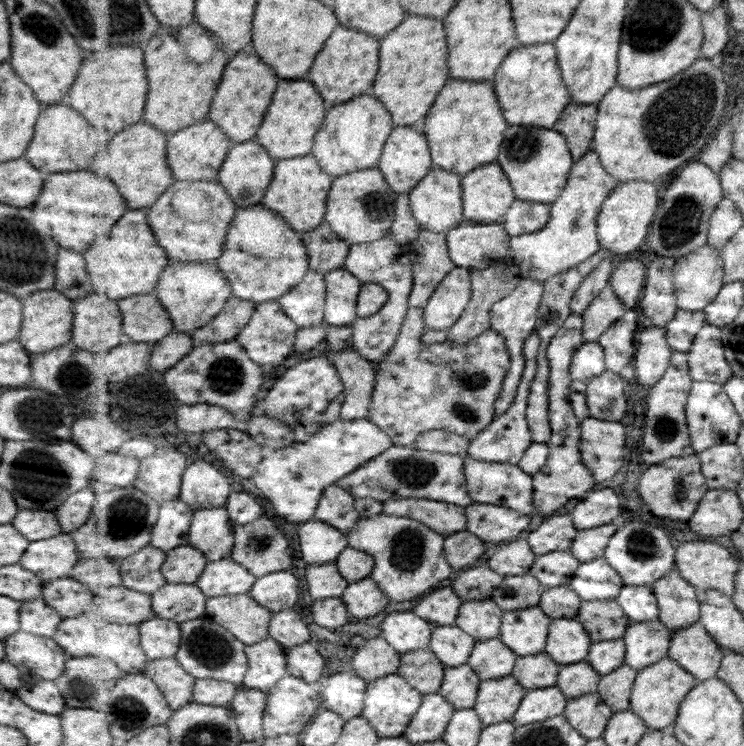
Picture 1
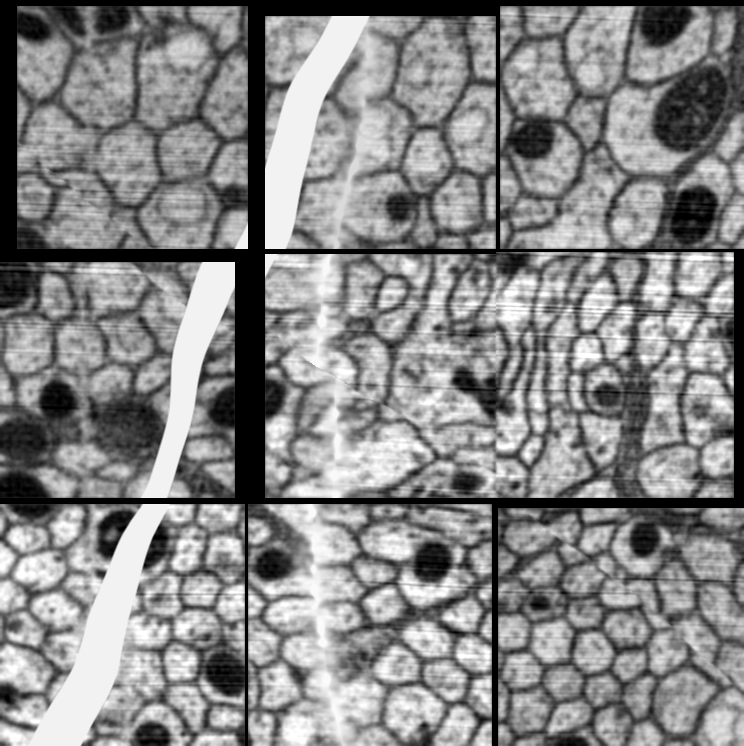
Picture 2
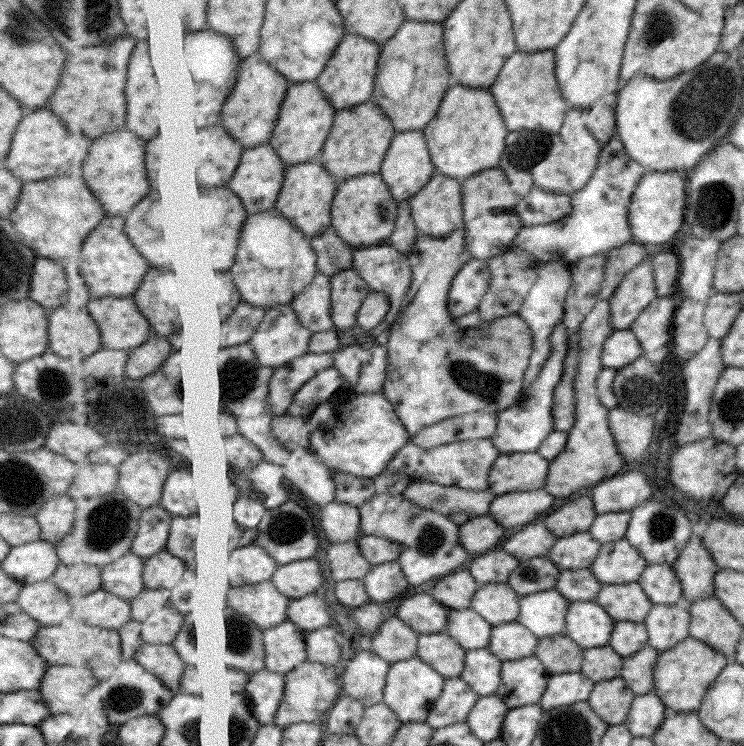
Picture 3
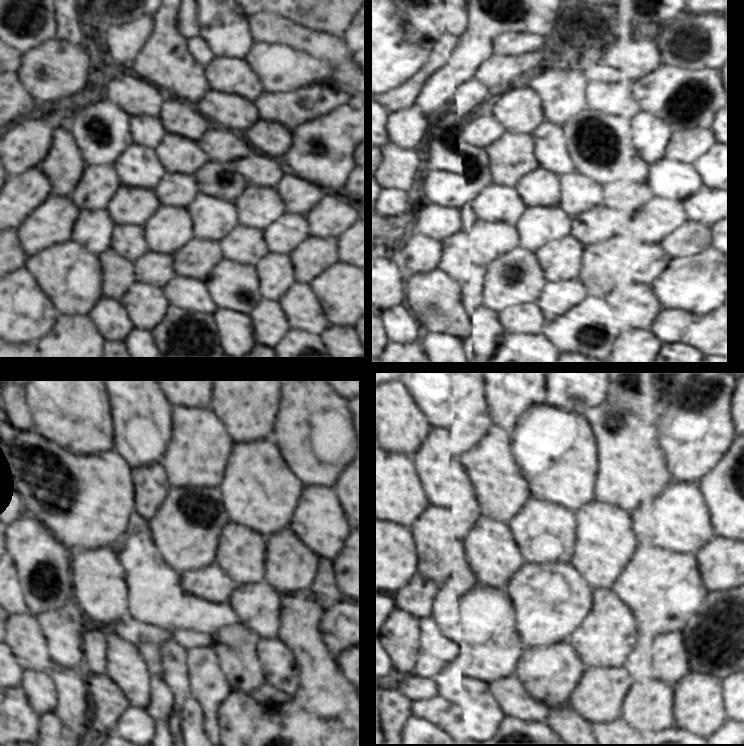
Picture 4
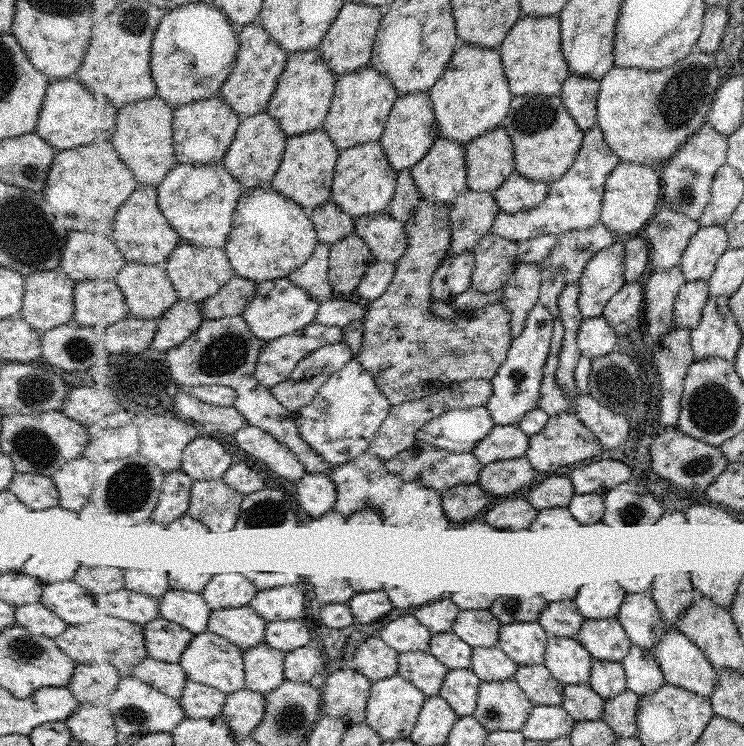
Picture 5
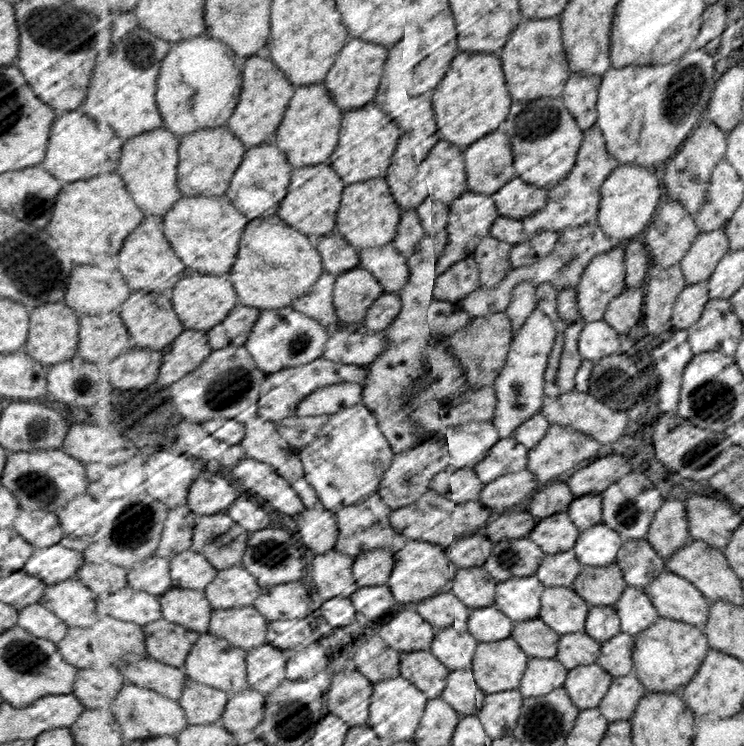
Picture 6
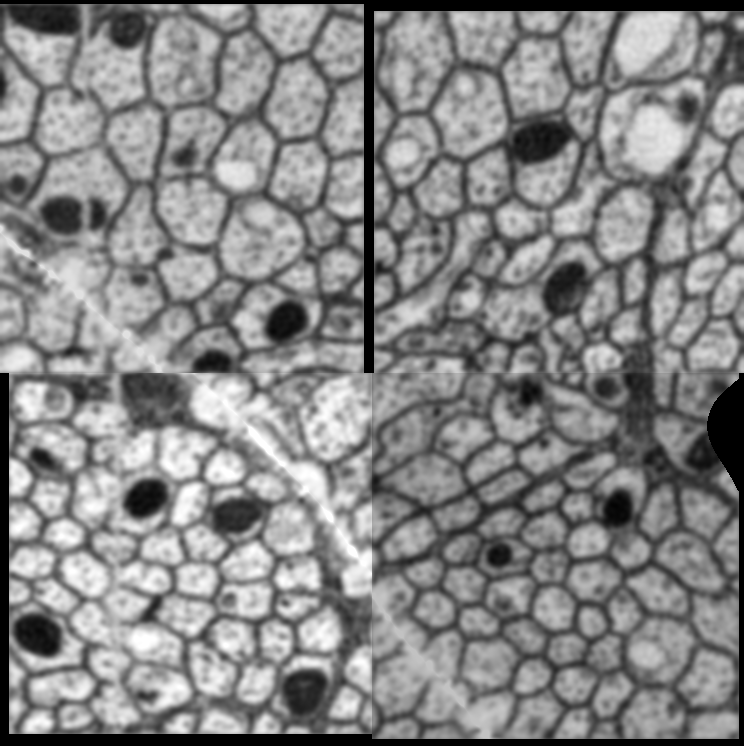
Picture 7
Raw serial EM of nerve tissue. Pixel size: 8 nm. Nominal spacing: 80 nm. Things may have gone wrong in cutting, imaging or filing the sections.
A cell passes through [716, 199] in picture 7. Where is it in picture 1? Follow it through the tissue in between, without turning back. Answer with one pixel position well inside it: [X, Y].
[727, 220]

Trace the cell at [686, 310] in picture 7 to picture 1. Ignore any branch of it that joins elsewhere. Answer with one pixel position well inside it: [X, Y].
[682, 330]

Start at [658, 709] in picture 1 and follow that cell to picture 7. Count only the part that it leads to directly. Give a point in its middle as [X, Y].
[658, 654]

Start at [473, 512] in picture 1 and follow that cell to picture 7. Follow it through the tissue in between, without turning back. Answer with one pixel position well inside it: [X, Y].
[510, 484]

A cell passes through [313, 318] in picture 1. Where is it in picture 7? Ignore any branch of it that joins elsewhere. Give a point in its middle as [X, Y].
[304, 278]

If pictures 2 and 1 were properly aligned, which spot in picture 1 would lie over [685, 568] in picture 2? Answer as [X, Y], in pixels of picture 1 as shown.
[683, 570]

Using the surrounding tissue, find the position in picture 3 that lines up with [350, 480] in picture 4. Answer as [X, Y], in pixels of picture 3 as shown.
[380, 123]

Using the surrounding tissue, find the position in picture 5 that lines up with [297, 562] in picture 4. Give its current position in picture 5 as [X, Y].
[432, 174]

